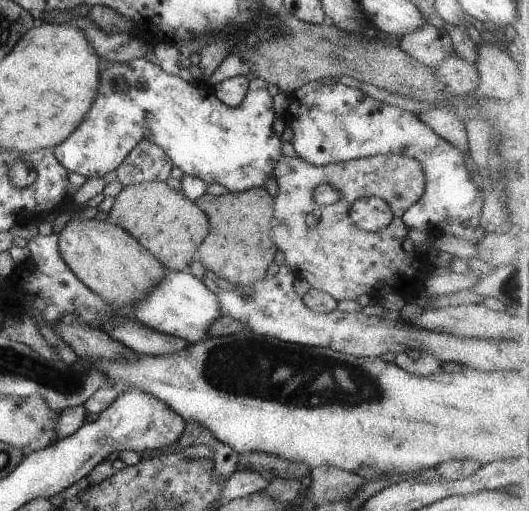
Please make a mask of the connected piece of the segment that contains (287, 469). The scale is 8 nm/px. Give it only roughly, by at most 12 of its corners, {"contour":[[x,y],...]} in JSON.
{"contour":[[267,453],[240,455],[237,469],[268,482],[311,477],[308,465]]}

